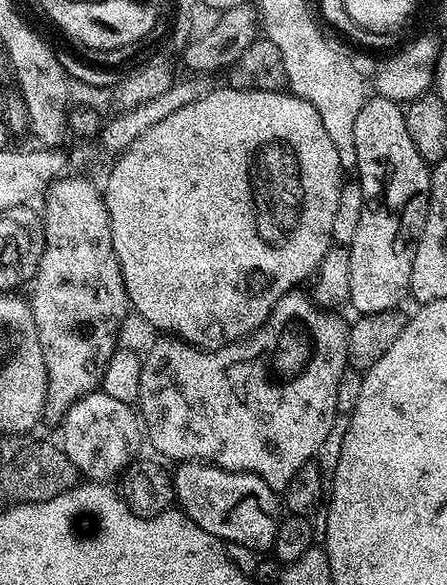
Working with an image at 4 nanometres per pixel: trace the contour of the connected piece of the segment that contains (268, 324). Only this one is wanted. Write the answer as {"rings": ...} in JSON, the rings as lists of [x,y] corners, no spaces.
{"rings":[[[302,291],[286,292],[273,306],[269,318],[256,332],[241,340],[234,340],[223,348],[204,350],[194,344],[186,344],[184,340],[174,338],[159,338],[156,345],[142,357],[140,366],[140,394],[137,401],[138,411],[141,413],[142,423],[145,425],[145,436],[160,452],[160,457],[168,456],[174,462],[197,460],[215,465],[217,468],[226,468],[229,472],[251,472],[260,476],[264,482],[277,494],[286,493],[289,482],[293,482],[293,474],[301,470],[301,466],[312,463],[316,459],[315,451],[327,440],[331,427],[337,419],[337,382],[343,372],[348,371],[347,362],[347,330],[348,321],[343,321],[339,314],[317,307],[310,295],[302,296]]]}

